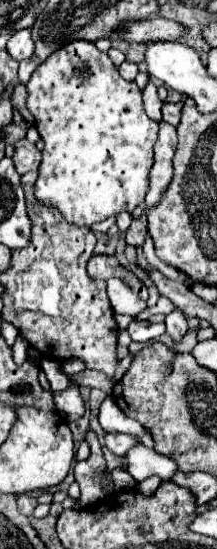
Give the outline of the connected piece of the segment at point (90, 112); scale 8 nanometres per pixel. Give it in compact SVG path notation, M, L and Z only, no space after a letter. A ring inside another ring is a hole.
M74 40L74 42L58 48L56 52L52 52L36 68L30 82L26 84L26 90L28 90L28 110L34 114L36 128L40 132L42 140L46 142L46 148L42 150L42 164L40 164L40 174L38 174L38 180L36 180L36 192L34 192L40 202L54 204L62 212L62 216L66 216L66 220L70 220L70 224L76 224L76 226L92 226L94 222L102 222L110 216L116 216L122 210L132 212L138 204L144 202L146 188L148 188L148 172L154 164L154 150L152 148L158 140L158 122L154 122L146 116L144 106L142 106L142 90L134 82L128 82L118 74L118 68L112 64L112 60L108 58L106 52L100 52L92 42Z

